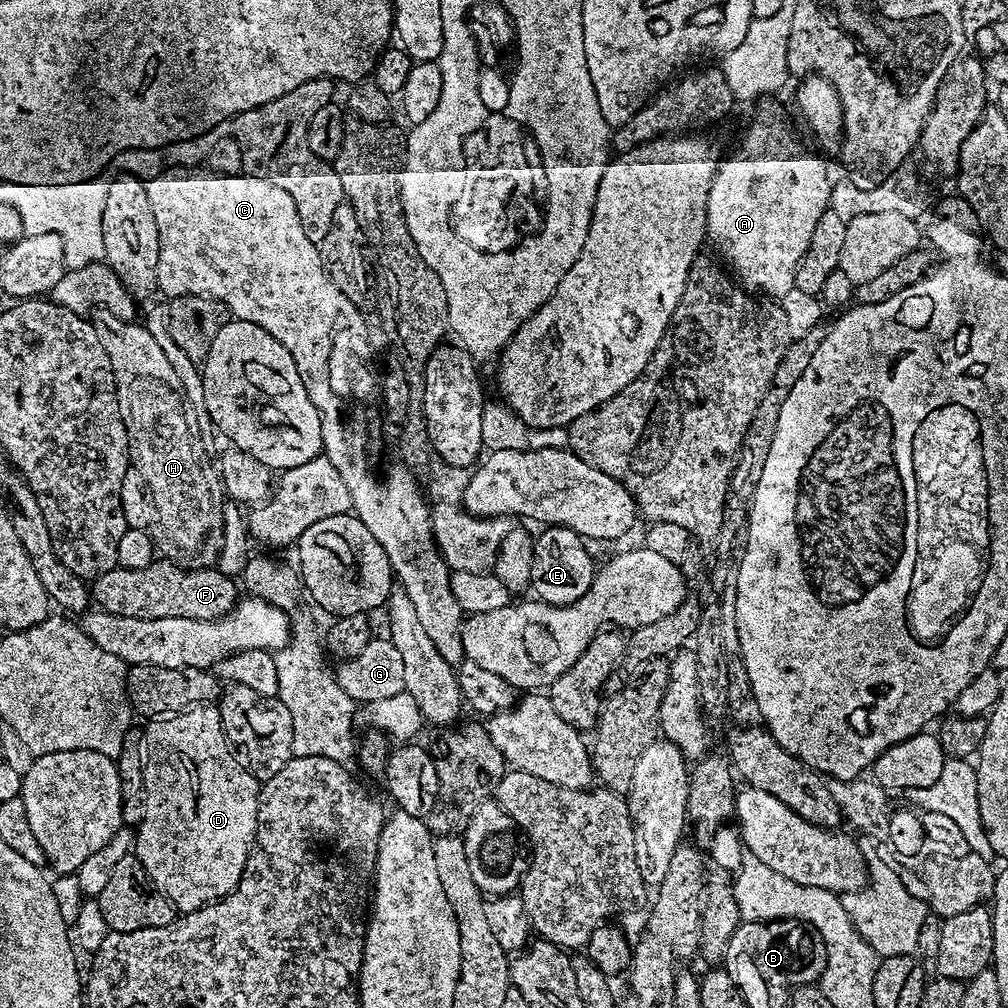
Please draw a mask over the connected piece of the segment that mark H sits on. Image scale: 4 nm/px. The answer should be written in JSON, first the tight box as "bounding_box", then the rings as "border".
{"bounding_box":[95,310,226,566],"border":[[[100,310],[95,313],[96,333],[110,358],[110,366],[116,383],[118,410],[128,435],[128,455],[131,467],[148,487],[148,499],[154,509],[154,516],[164,527],[164,536],[176,547],[179,559],[188,566],[212,566],[217,563],[217,555],[222,548],[222,533],[226,510],[220,505],[222,481],[215,463],[208,461],[204,453],[204,440],[196,415],[186,398],[182,378],[174,374],[170,358],[166,358],[162,346],[154,339],[154,334],[143,323],[129,322],[114,318],[114,314]]]}

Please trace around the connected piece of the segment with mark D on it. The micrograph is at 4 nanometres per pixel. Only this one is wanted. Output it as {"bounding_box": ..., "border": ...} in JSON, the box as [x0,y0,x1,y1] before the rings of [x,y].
{"bounding_box":[134,706,261,913],"border":[[[201,706],[190,708],[186,712],[180,712],[176,716],[157,718],[147,725],[144,733],[144,820],[138,826],[135,833],[134,854],[140,860],[143,875],[152,879],[151,887],[160,892],[181,913],[196,912],[224,896],[227,892],[233,892],[240,880],[242,870],[246,866],[248,857],[254,847],[256,838],[256,815],[260,809],[261,781],[251,776],[244,769],[243,764],[236,759],[235,752],[229,744],[224,727],[220,721],[220,709],[216,706]]]}

